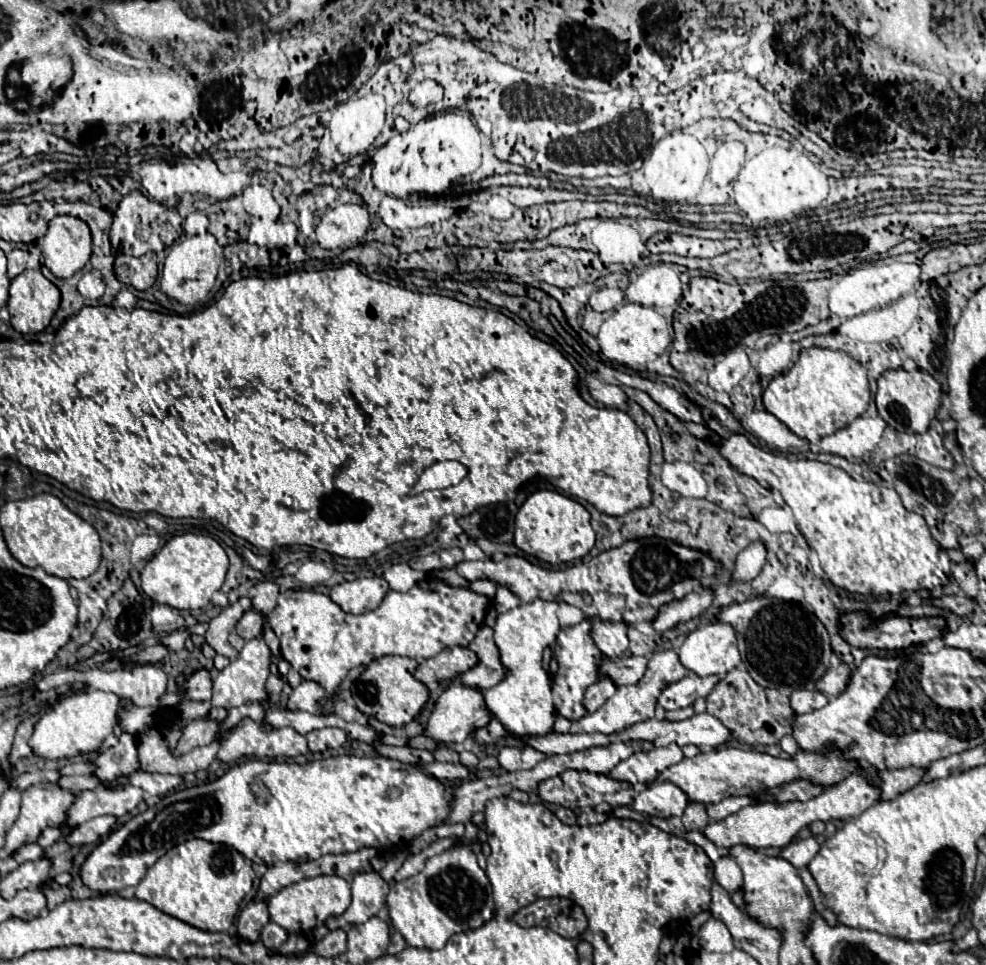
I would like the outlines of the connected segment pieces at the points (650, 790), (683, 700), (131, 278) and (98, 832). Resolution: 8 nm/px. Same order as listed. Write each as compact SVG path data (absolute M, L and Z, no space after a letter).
M663 780L643 788L635 796L631 808L639 814L649 814L659 818L673 818L673 816L681 818L687 804L689 804L689 798L685 796L685 792L675 784Z
M695 674L685 676L683 680L669 684L659 698L659 706L663 710L679 710L685 706L691 706L695 702L695 698L699 696L709 696L711 690L715 688L715 684L719 682L719 676L707 676L707 678L699 678Z
M149 252L143 258L119 254L115 258L115 276L119 282L133 286L135 290L147 290L157 280L157 260L155 254Z
M97 816L81 826L77 826L77 830L73 830L69 836L67 836L67 844L75 844L75 846L81 846L81 844L93 844L93 842L99 842L103 836L107 836L115 824L115 816Z

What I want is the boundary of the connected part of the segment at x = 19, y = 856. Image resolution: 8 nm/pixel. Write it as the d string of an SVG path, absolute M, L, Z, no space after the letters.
M25 844L25 846L21 846L15 854L13 854L13 858L21 864L21 862L27 862L27 860L39 860L39 858L43 858L45 856L45 850L39 846L39 844Z

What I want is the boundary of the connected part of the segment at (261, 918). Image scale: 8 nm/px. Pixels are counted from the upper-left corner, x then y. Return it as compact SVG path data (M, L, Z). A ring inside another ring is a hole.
M249 902L249 906L237 918L237 938L257 942L263 926L269 922L269 912L265 902Z

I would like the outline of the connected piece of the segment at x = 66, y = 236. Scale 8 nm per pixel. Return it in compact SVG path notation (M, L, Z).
M55 216L41 240L45 266L57 278L71 278L91 256L91 232L83 220L73 216Z

